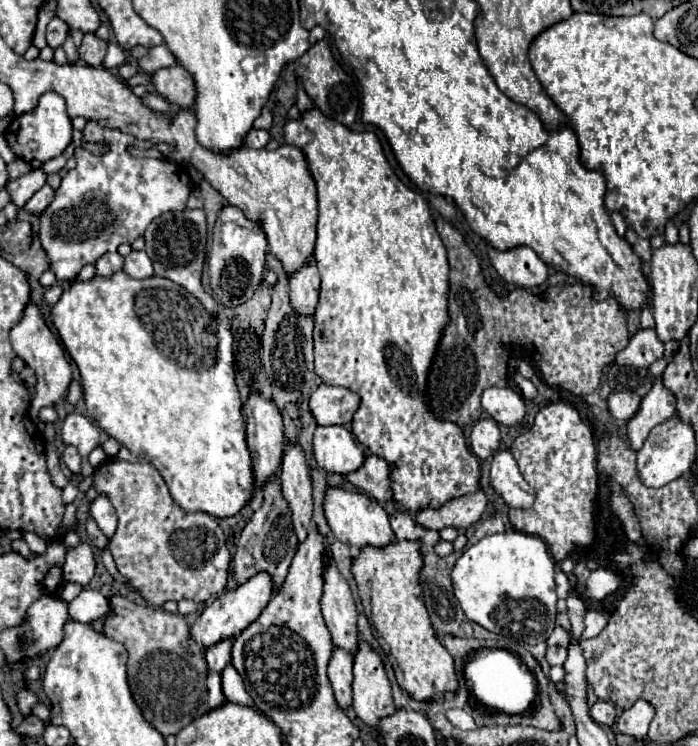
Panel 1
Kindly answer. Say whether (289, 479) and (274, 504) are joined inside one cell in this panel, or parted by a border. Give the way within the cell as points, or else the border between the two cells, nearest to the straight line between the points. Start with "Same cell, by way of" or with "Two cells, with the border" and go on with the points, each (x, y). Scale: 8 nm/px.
Two cells, with the border (279, 478), (281, 496), (284, 496), (286, 503), (288, 503), (294, 533), (299, 544)

